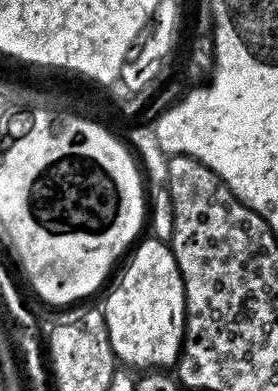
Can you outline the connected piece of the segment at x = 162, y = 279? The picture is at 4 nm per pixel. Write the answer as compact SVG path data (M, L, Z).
M149 236L149 239L142 239L135 247L134 254L124 270L119 282L115 288L110 292L107 302L102 307L105 321L108 324L108 336L111 342L113 355L121 363L127 362L131 366L141 368L140 370L167 370L176 365L176 362L181 354L181 346L184 343L184 331L185 331L185 291L183 290L183 282L181 272L178 269L178 263L175 262L174 254L168 243L157 239L153 236Z

